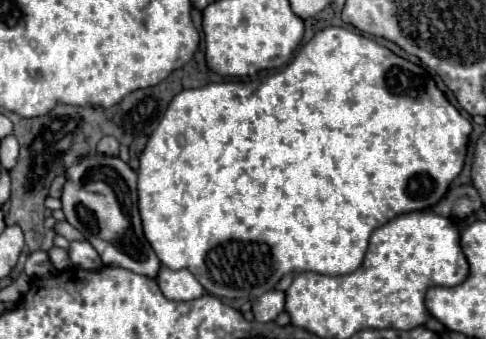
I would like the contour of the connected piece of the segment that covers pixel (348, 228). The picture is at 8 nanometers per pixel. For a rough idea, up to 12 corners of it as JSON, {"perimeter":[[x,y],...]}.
{"perimeter":[[326,27],[184,89],[140,153],[162,265],[352,273],[462,171],[426,69]]}

